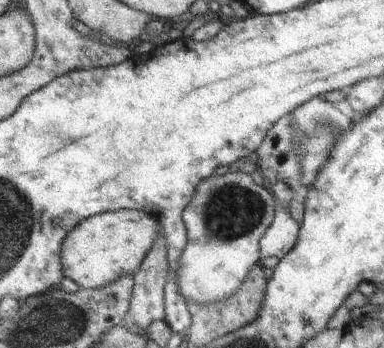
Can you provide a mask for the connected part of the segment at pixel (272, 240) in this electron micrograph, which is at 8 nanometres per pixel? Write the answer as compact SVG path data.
M274 197L274 218L260 239L260 258L277 257L281 259L295 245L300 224L291 216L288 209Z

